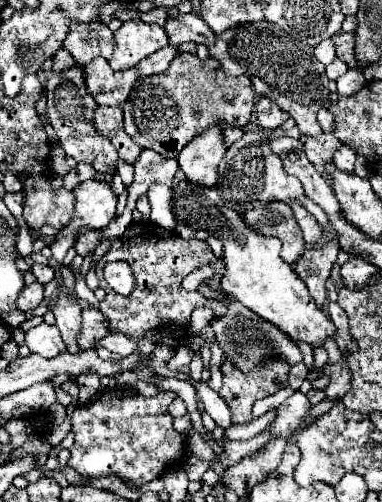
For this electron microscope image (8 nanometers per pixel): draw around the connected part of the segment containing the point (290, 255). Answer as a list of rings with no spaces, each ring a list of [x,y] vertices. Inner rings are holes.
[[[273,201],[263,205],[261,209],[253,209],[243,213],[245,225],[249,225],[255,233],[265,237],[279,237],[283,241],[281,257],[285,263],[293,265],[299,255],[305,251],[305,241],[301,227],[289,205]]]

